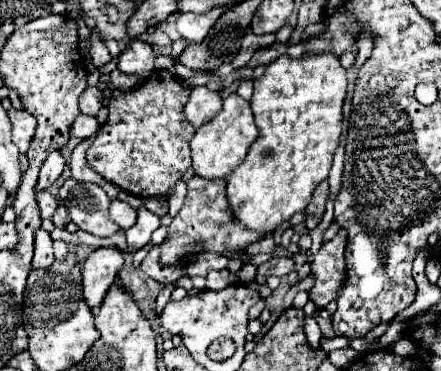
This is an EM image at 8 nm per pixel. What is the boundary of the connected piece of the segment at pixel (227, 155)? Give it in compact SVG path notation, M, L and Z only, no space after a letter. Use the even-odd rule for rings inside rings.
M236 93L228 95L224 99L222 111L212 121L198 127L196 135L190 141L192 167L194 167L196 175L200 175L204 179L222 179L222 177L230 175L244 161L244 157L246 157L250 145L256 141L256 137L258 137L258 127L254 123L250 103L244 101Z

